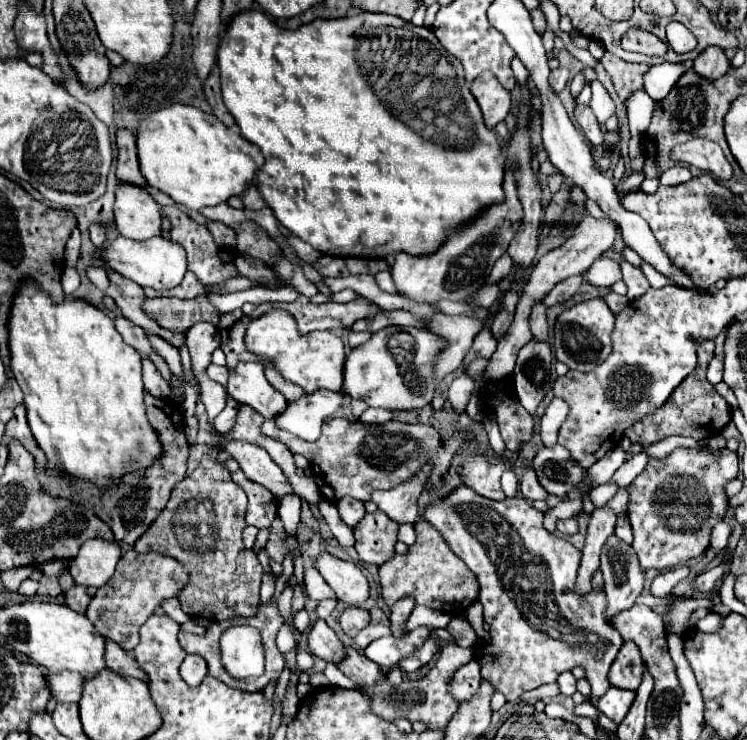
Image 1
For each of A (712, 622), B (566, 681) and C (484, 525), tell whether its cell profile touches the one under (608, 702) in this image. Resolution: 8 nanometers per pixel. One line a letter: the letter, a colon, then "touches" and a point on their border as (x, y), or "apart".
A: apart
B: apart
C: touches (602, 695)

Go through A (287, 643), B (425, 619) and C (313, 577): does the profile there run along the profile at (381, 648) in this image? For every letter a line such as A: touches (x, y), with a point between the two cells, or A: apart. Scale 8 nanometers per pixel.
A: apart
B: touches (420, 626)
C: apart

